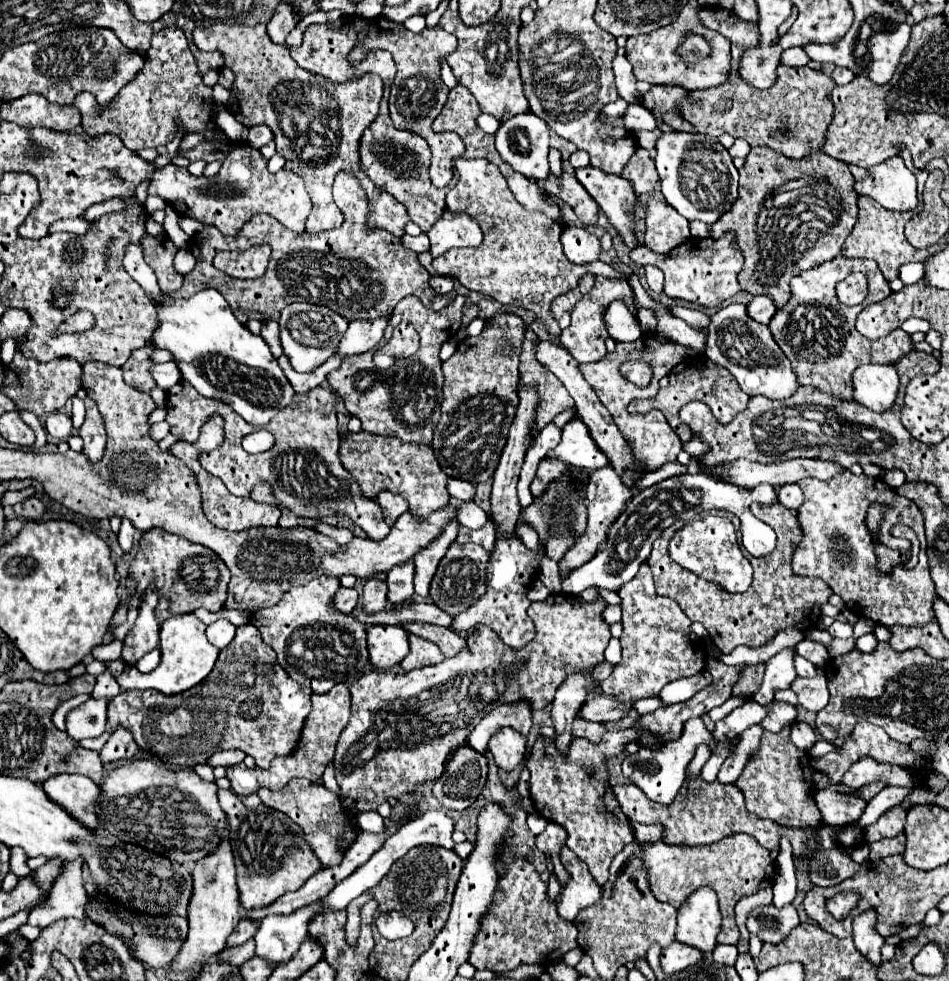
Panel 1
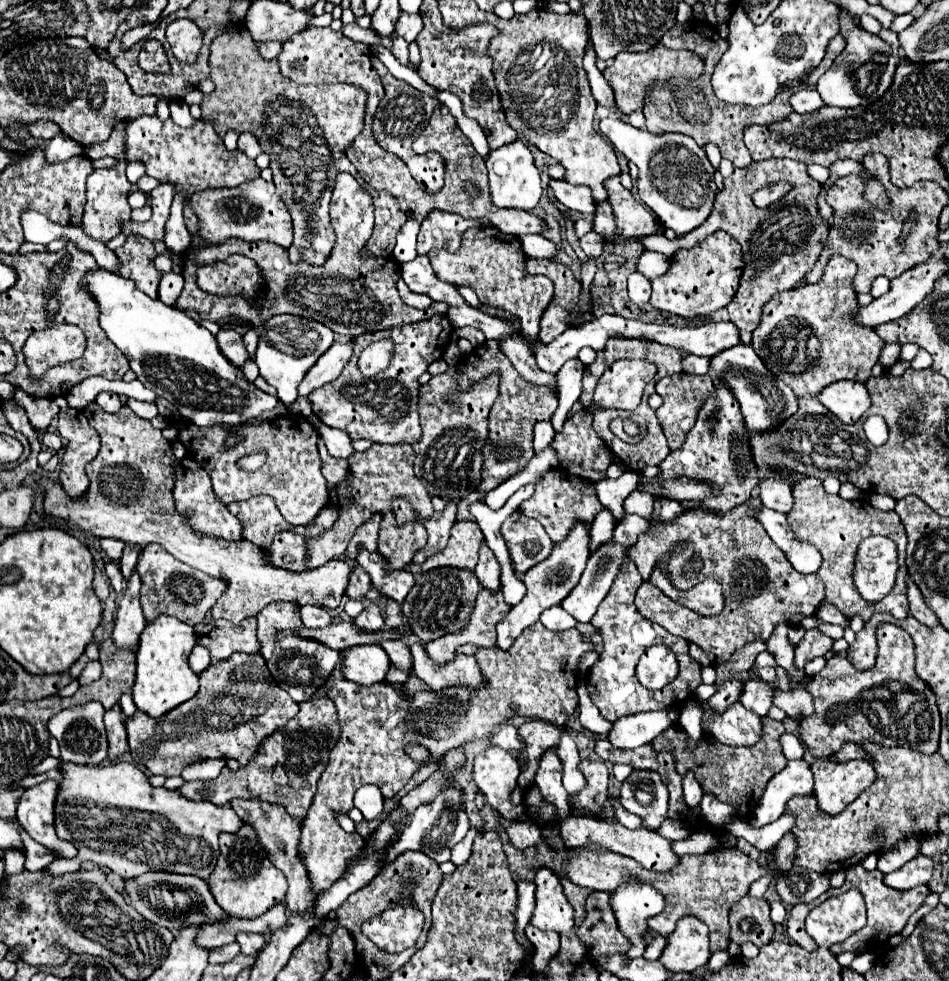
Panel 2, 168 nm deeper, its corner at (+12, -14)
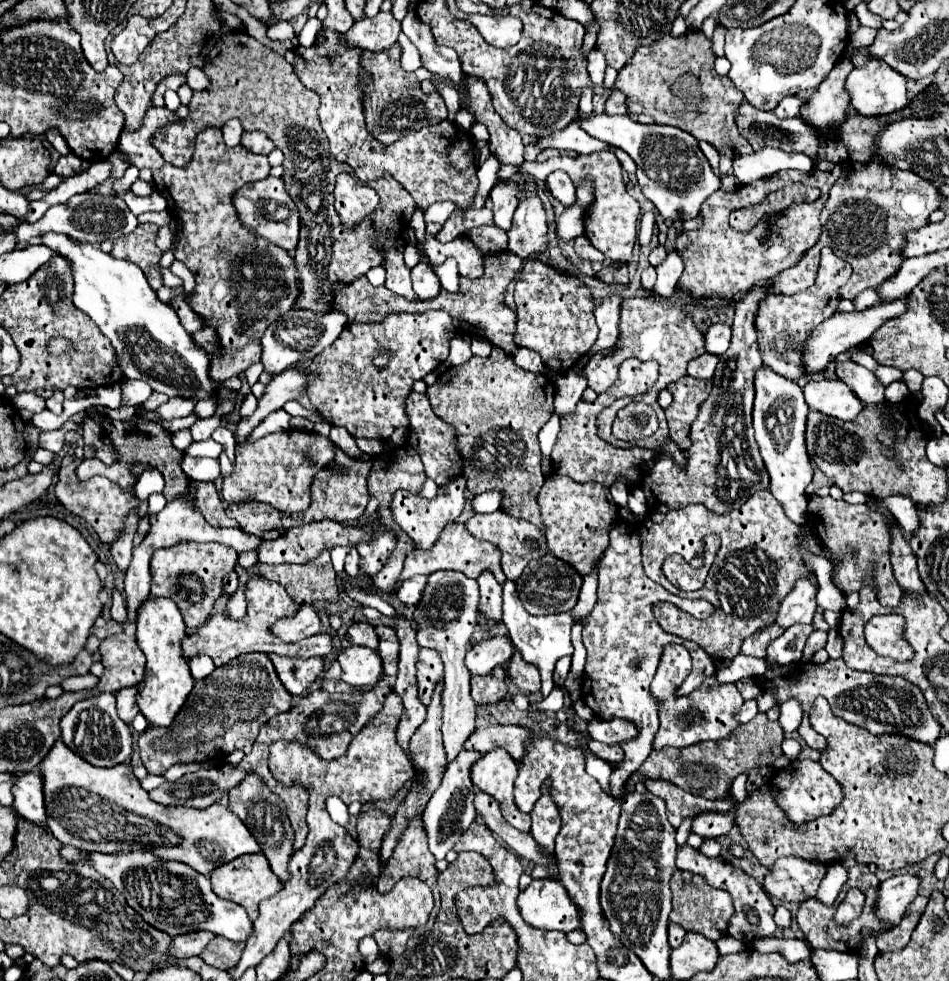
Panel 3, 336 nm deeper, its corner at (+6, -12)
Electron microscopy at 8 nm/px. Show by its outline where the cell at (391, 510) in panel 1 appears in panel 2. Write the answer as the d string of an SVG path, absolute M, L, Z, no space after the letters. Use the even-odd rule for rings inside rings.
M373 516L369 522L365 522L361 528L357 528L355 536L351 538L347 550L345 550L345 558L347 560L355 560L359 554L359 548L365 546L365 550L375 552L377 550L377 532L379 532L379 520L381 516Z

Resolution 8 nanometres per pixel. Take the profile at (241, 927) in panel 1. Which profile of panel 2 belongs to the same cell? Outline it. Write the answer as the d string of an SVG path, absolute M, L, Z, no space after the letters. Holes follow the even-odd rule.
M233 942L233 944L227 944L227 946L211 950L209 952L209 962L211 964L225 964L225 962L233 960L237 954L239 954L239 944Z

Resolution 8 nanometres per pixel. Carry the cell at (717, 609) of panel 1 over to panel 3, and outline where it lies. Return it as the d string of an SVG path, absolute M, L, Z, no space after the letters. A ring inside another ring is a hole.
M769 490L755 492L739 510L731 510L727 514L715 514L701 504L691 504L671 512L647 514L639 522L642 563L647 576L679 597L711 600L715 606L715 614L711 618L697 620L673 604L657 602L653 606L655 620L663 630L699 644L711 658L733 660L739 654L745 638L775 622L779 614L779 602L791 592L791 586L799 578L815 578L795 550L797 532L799 526L785 516L781 504ZM709 534L719 535L721 548L703 587L693 592L673 588L665 580L661 568L665 558L680 554L691 566L702 566L703 540Z

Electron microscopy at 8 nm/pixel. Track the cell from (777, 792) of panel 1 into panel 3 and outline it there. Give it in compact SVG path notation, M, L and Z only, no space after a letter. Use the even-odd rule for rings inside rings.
M759 712L749 724L743 724L735 734L727 740L719 742L699 742L695 746L685 748L667 748L667 750L653 750L647 758L647 762L641 764L641 768L629 778L627 790L633 792L635 782L643 782L645 776L649 778L665 778L673 782L675 786L683 788L689 794L703 796L709 800L727 798L731 792L731 784L739 774L749 774L749 770L769 768L781 754L781 742L785 734L781 724L775 720L769 720L767 714Z

